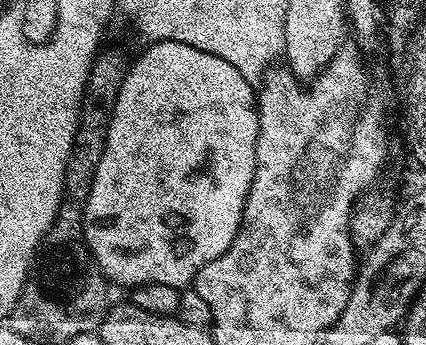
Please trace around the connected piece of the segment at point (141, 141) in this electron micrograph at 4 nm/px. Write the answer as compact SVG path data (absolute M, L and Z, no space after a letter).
M152 42L146 48L148 50L136 62L130 63L119 89L113 116L109 120L103 155L89 188L83 212L81 241L86 253L95 257L94 265L108 283L116 282L119 286L127 286L126 288L145 284L169 284L176 288L187 288L194 283L195 273L205 263L217 260L217 256L224 254L229 244L233 244L239 225L243 222L245 200L247 193L251 191L251 180L255 171L255 145L259 131L257 90L249 80L245 80L245 76L241 76L241 72L237 72L237 68L233 68L233 64L229 64L229 60L221 60L221 56L201 52L201 48L193 48L180 42Z

